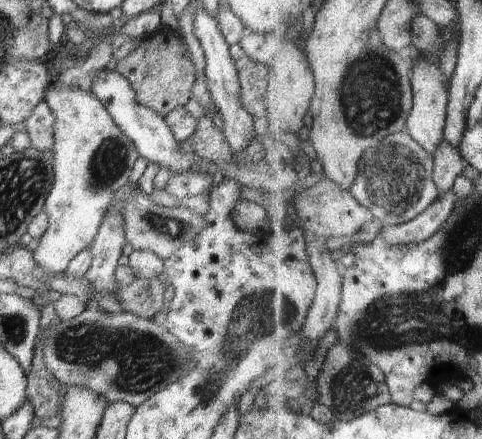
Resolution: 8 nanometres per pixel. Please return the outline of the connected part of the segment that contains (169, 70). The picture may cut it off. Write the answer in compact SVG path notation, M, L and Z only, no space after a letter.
M161 23L153 32L141 36L141 42L129 55L116 62L115 69L129 81L136 94L136 101L162 117L189 102L196 79L186 44L182 36L174 32L175 30Z

